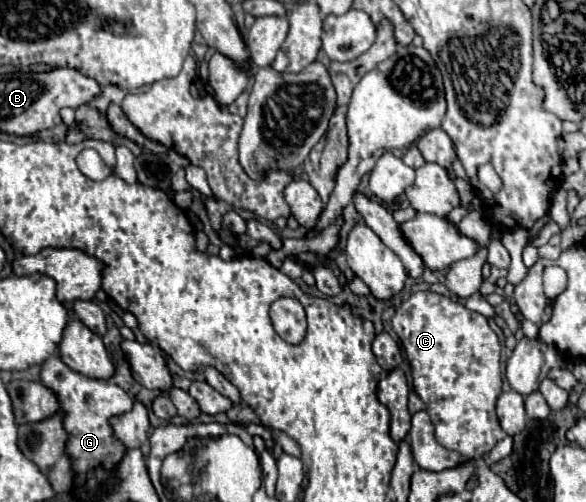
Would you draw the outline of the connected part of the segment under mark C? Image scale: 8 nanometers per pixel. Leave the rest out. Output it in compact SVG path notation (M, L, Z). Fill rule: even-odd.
M431 291L413 293L401 307L395 311L391 319L393 331L404 350L413 375L413 389L427 405L427 413L435 425L437 441L467 459L485 457L497 441L501 441L507 433L501 429L499 419L495 415L495 401L501 391L503 367L501 367L501 343L495 331L489 327L487 317L469 311L465 305Z

